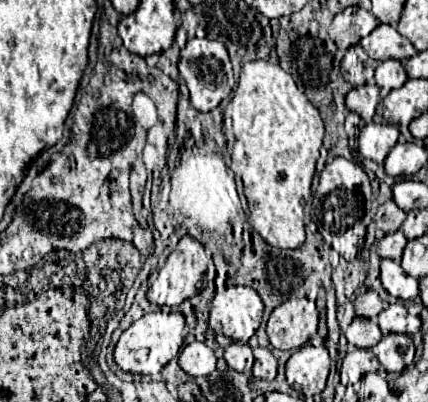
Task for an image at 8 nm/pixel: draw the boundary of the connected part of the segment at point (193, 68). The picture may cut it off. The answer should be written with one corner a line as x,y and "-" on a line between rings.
190,39
186,47
180,51
178,69
182,79
186,81
186,87
190,91
190,103
200,113
210,113
220,105
224,97
230,95
234,87
234,75
232,75
232,63
228,59
228,51
220,41
210,39

